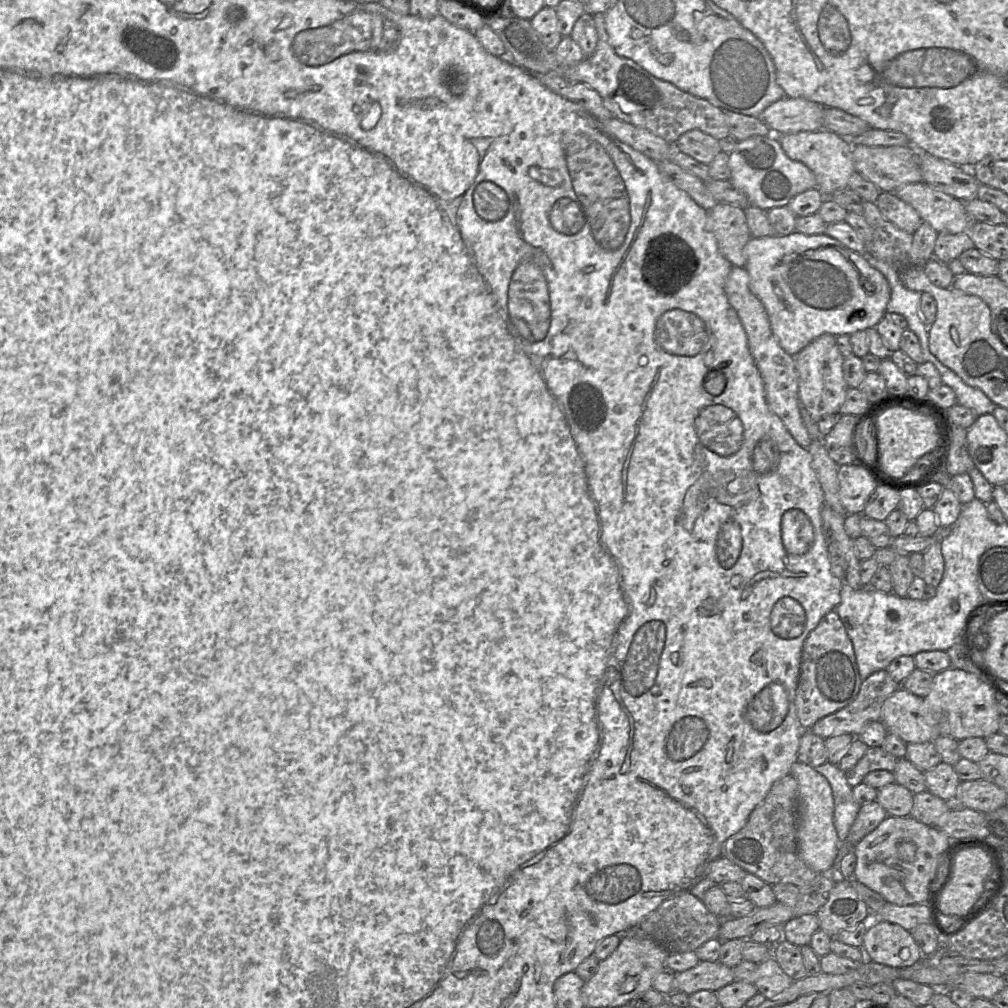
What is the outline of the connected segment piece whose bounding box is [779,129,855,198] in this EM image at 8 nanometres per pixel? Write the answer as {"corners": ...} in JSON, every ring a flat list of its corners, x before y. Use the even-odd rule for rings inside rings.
{"corners":[[826,130,815,132,799,132,782,135,779,140,785,154,794,161,805,164,815,175,817,187,824,197,846,189,849,178,855,172,853,161,853,145,850,140]]}

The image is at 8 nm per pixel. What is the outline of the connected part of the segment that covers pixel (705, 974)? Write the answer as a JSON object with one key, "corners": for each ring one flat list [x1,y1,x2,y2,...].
{"corners":[[699,961,699,963,680,973,675,973,675,991,691,995,701,990,717,992,734,981,734,968,722,964,720,961]]}

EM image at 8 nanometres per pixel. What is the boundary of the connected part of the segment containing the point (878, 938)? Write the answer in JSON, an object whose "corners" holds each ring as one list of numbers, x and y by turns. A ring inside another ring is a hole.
{"corners":[[883,920,869,922,862,949,867,960,894,968,910,967,923,957,910,931]]}

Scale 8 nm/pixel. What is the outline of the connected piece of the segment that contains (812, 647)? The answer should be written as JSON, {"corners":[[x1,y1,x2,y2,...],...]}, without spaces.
{"corners":[[831,611,809,633,803,645,796,689,796,710,802,727,810,730,818,720,849,705,859,693,861,683,851,639,839,615]]}

